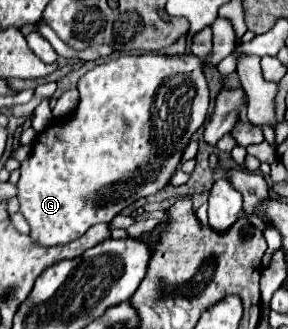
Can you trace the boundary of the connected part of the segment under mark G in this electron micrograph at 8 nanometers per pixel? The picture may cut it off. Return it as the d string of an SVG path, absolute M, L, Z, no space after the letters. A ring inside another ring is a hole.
M162 54L120 56L116 60L100 64L96 68L92 68L90 72L86 72L78 80L78 90L80 90L80 102L78 102L76 110L74 110L74 114L70 114L70 118L66 118L66 120L52 118L52 122L46 126L46 130L42 130L34 138L32 154L28 156L28 160L22 162L22 174L20 174L20 180L16 184L18 186L20 212L30 224L30 238L32 238L32 242L36 242L40 246L58 246L58 244L68 244L72 240L78 240L94 224L100 224L100 222L108 224L126 206L138 202L140 198L146 198L146 196L152 196L152 194L158 194L160 190L164 190L168 186L170 178L180 168L182 154L184 154L186 146L190 144L194 132L204 124L204 120L208 116L208 106L210 106L210 90L208 90L204 72L202 72L202 60L198 60L194 54L188 54L188 56L162 56Z

